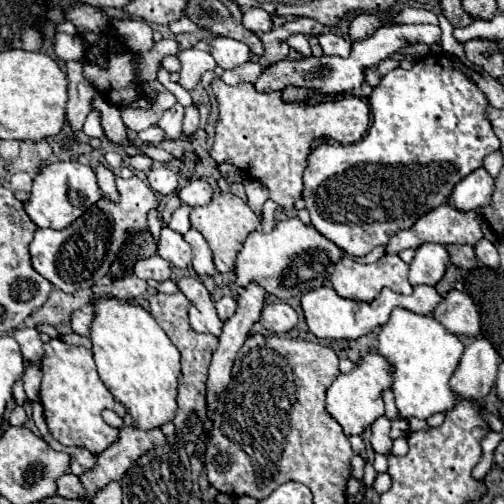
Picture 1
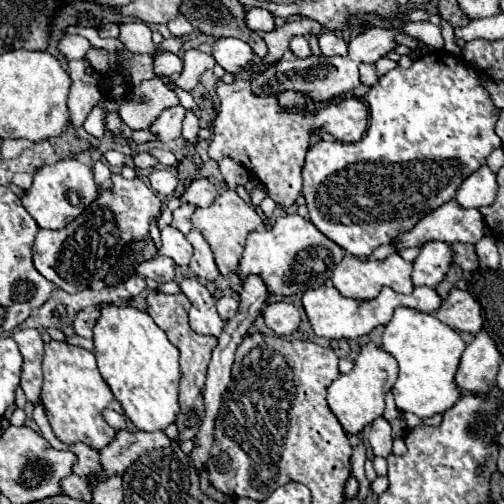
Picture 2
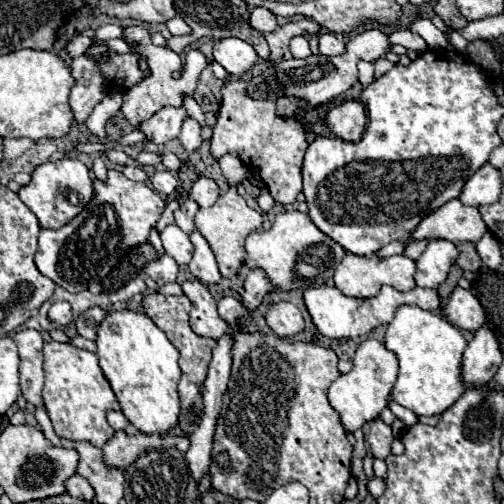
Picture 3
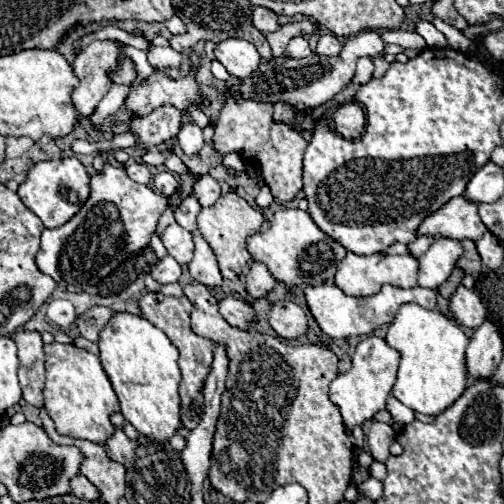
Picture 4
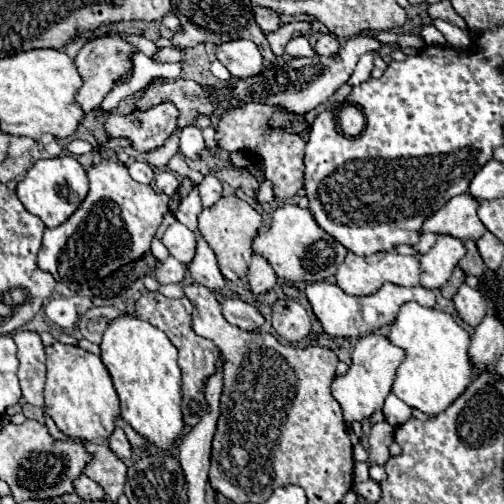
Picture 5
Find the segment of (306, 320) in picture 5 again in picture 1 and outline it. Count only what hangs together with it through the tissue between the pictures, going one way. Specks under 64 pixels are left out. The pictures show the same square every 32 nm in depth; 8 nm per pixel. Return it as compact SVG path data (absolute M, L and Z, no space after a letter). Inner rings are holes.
M286 302L266 304L260 318L262 318L262 326L276 332L276 334L286 334L298 324L296 310Z

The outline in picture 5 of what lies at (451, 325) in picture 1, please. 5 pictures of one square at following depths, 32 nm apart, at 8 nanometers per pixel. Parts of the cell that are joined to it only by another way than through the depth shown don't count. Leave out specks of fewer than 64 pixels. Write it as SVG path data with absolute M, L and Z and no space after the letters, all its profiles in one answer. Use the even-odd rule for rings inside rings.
M468 284L460 286L460 290L454 296L454 304L462 320L474 328L482 322L482 318L486 316L486 308L488 308L484 294L480 290L470 288Z

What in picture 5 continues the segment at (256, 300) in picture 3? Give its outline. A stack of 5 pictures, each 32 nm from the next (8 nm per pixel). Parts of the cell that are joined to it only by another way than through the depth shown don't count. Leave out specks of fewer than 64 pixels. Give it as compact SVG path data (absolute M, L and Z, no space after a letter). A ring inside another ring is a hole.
M256 252L252 254L252 262L250 262L250 270L248 270L248 282L250 282L250 288L254 294L268 292L278 282L268 260L264 260L264 256L256 256Z

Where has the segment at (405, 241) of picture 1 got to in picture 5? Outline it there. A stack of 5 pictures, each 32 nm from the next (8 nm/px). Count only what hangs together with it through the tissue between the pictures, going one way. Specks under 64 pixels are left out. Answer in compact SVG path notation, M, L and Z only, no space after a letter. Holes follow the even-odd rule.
M460 194L448 200L444 208L440 208L436 214L432 214L424 226L422 232L436 232L436 234L452 234L460 240L478 240L486 226L478 218L478 206L480 202L472 198L470 194Z

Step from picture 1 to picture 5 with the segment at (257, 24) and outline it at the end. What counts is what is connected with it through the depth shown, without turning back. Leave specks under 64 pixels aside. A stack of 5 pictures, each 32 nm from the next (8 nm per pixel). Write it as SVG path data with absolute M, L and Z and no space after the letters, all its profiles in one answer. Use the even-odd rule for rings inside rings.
M258 6L254 18L256 18L256 24L262 28L264 34L270 34L270 32L274 32L274 30L280 28L280 18L278 18L278 14L276 14L274 10L270 10L270 8L260 8L260 6Z

